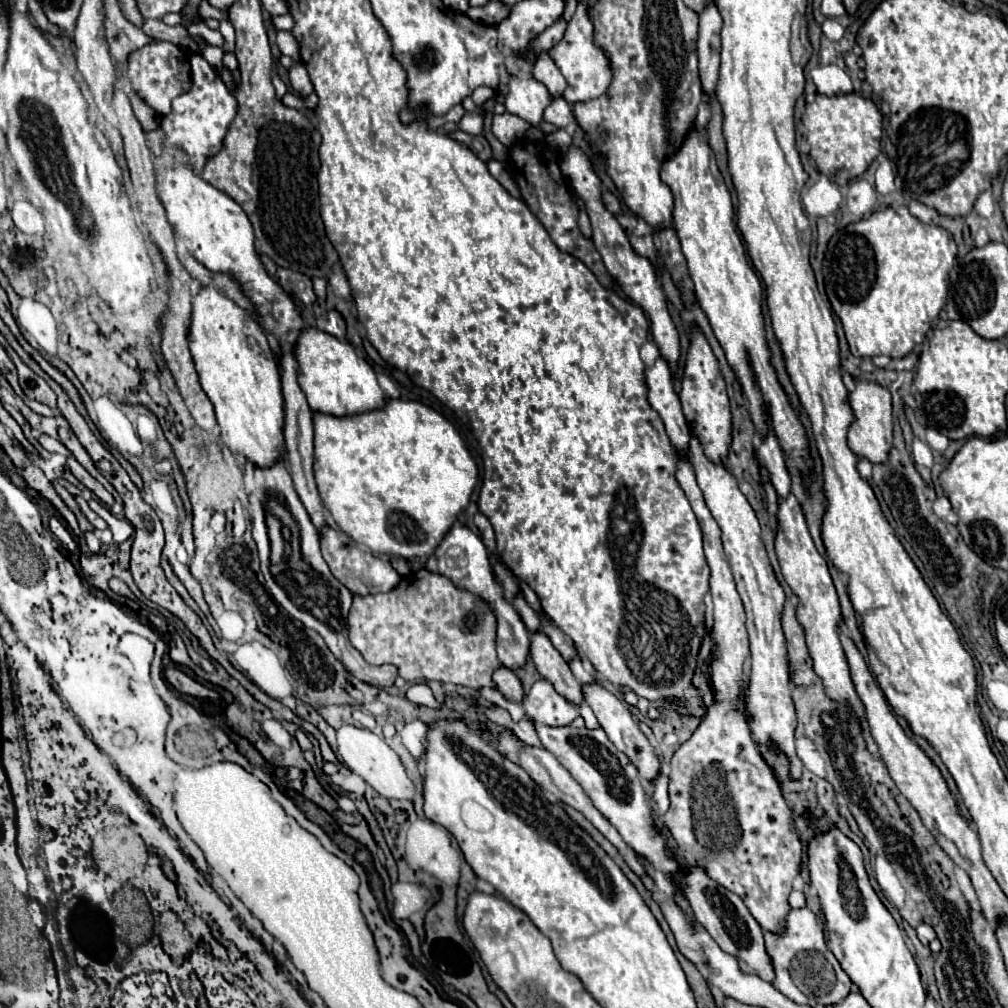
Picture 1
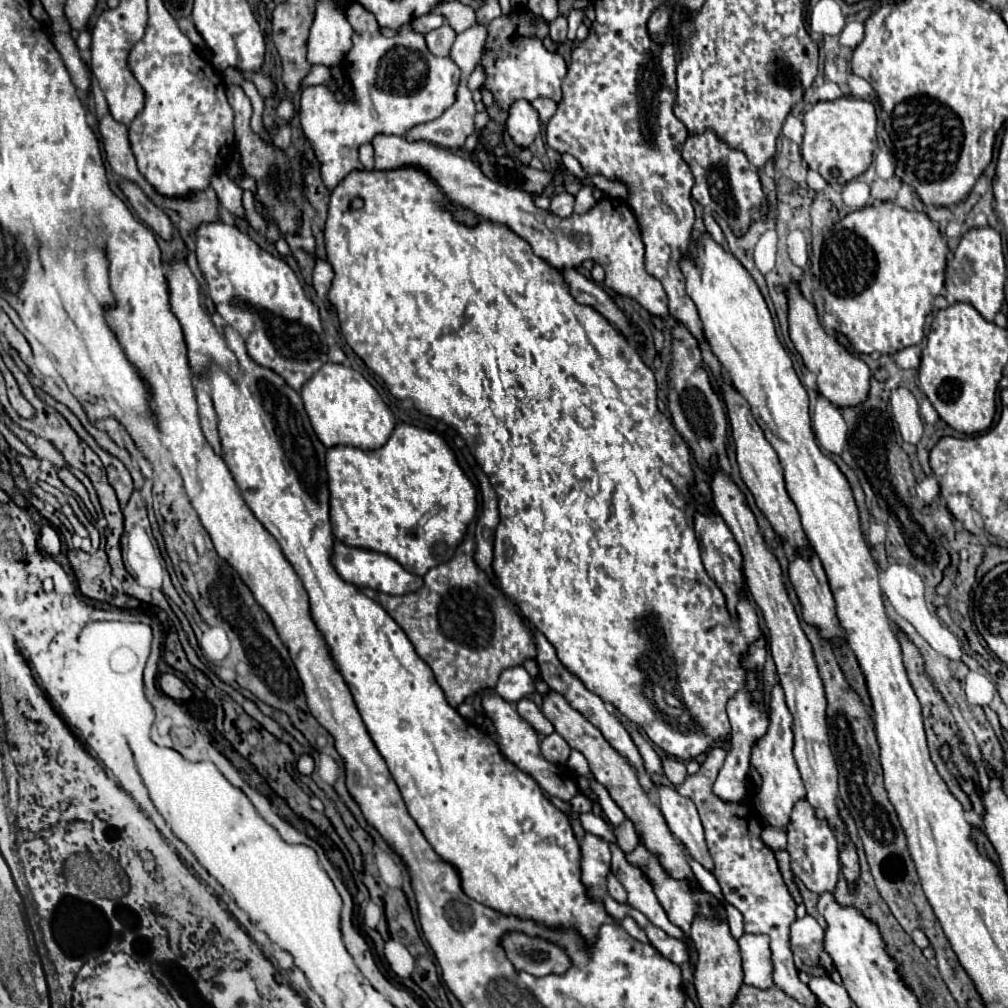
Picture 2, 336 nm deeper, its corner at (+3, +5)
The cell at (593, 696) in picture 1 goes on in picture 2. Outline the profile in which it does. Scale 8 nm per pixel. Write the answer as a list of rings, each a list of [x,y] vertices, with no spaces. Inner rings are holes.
[[[654,785],[652,791],[660,799],[660,811],[676,839],[690,851],[690,855],[700,861],[706,869],[712,869],[712,859],[708,855],[708,847],[704,841],[704,829],[696,811],[696,805],[682,797],[674,787]]]

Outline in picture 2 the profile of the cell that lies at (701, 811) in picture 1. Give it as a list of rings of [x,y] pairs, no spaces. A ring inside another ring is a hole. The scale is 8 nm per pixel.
[[[722,745],[712,747],[708,751],[706,761],[700,765],[700,769],[694,775],[688,775],[684,779],[684,783],[676,787],[676,791],[684,797],[690,797],[700,813],[700,819],[702,819],[702,825],[706,831],[708,851],[714,861],[712,875],[718,879],[724,899],[742,913],[744,931],[770,937],[774,983],[784,993],[790,993],[790,997],[798,997],[798,1001],[802,1001],[802,1005],[818,1005],[818,997],[814,997],[814,993],[810,993],[810,987],[798,979],[798,969],[792,961],[790,923],[796,919],[796,913],[794,913],[796,903],[782,879],[774,849],[770,849],[760,837],[762,819],[758,815],[740,817],[740,815],[732,813],[732,809],[752,807],[748,801],[736,803],[736,801],[722,801],[720,797],[714,797],[712,785],[718,777],[724,757],[726,757],[726,751]]]

